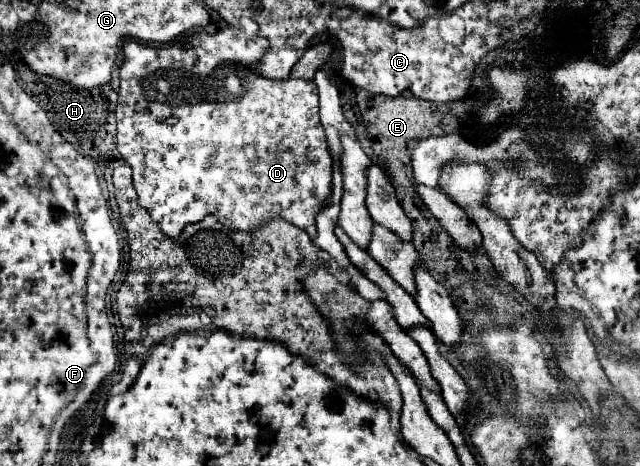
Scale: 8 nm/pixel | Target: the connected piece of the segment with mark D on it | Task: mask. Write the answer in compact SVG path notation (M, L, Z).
M241 19L239 27L227 27L227 29L221 29L217 33L213 33L213 35L199 33L197 37L199 39L197 39L195 47L181 47L177 43L155 47L155 45L145 45L145 43L139 43L139 41L127 41L123 45L123 65L119 69L121 87L119 87L119 101L117 101L117 109L115 109L117 149L119 149L121 157L125 159L125 163L133 169L133 187L137 191L139 205L143 209L147 209L151 219L171 239L177 239L187 225L203 221L207 215L217 217L217 221L221 225L227 225L233 231L257 231L269 219L281 217L281 219L293 223L295 227L307 231L311 239L317 237L315 217L331 201L331 193L333 193L331 191L331 173L333 173L331 165L333 165L333 159L331 159L329 147L325 145L325 131L321 129L321 123L319 123L319 101L317 101L317 87L315 87L315 81L313 80L315 73L323 67L323 63L329 61L331 45L329 43L319 43L319 45L308 47L301 59L294 65L294 68L297 69L292 71L289 79L277 81L277 79L261 77L255 71L261 57L263 57L263 53L265 53L265 49L269 47L267 39L257 35L255 21Z

